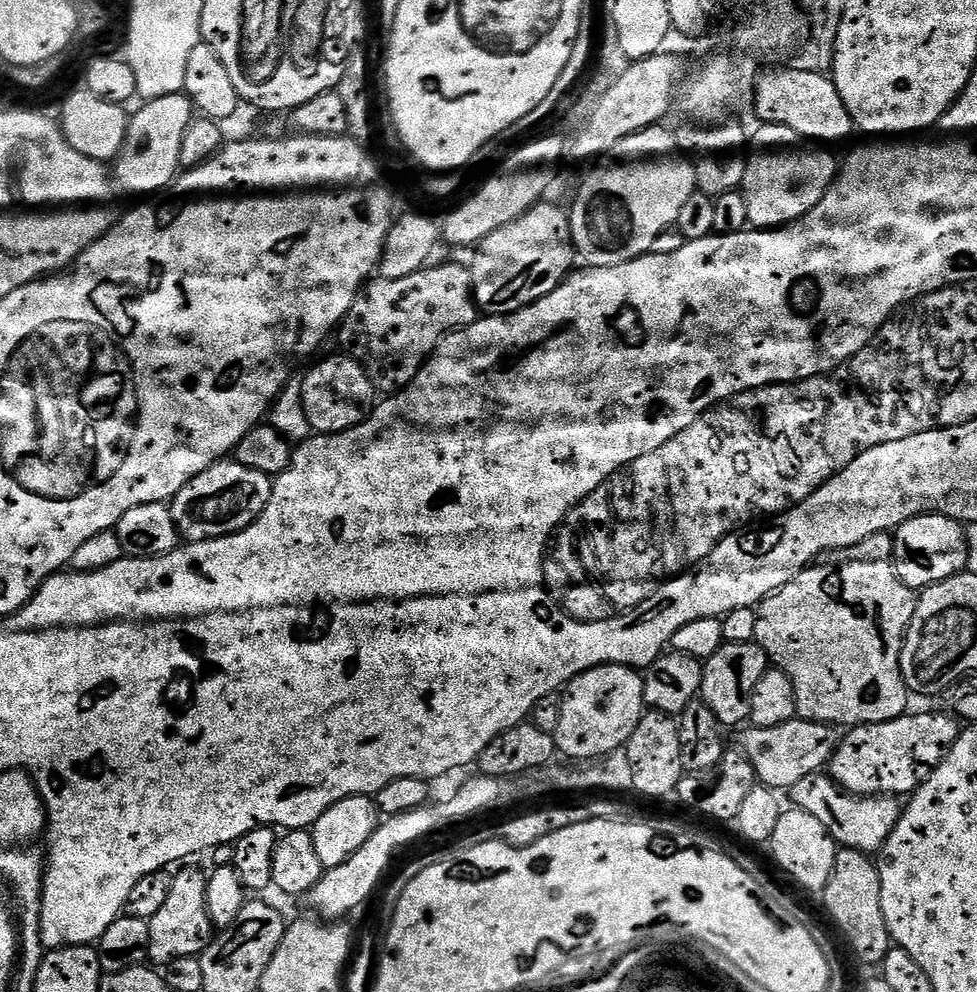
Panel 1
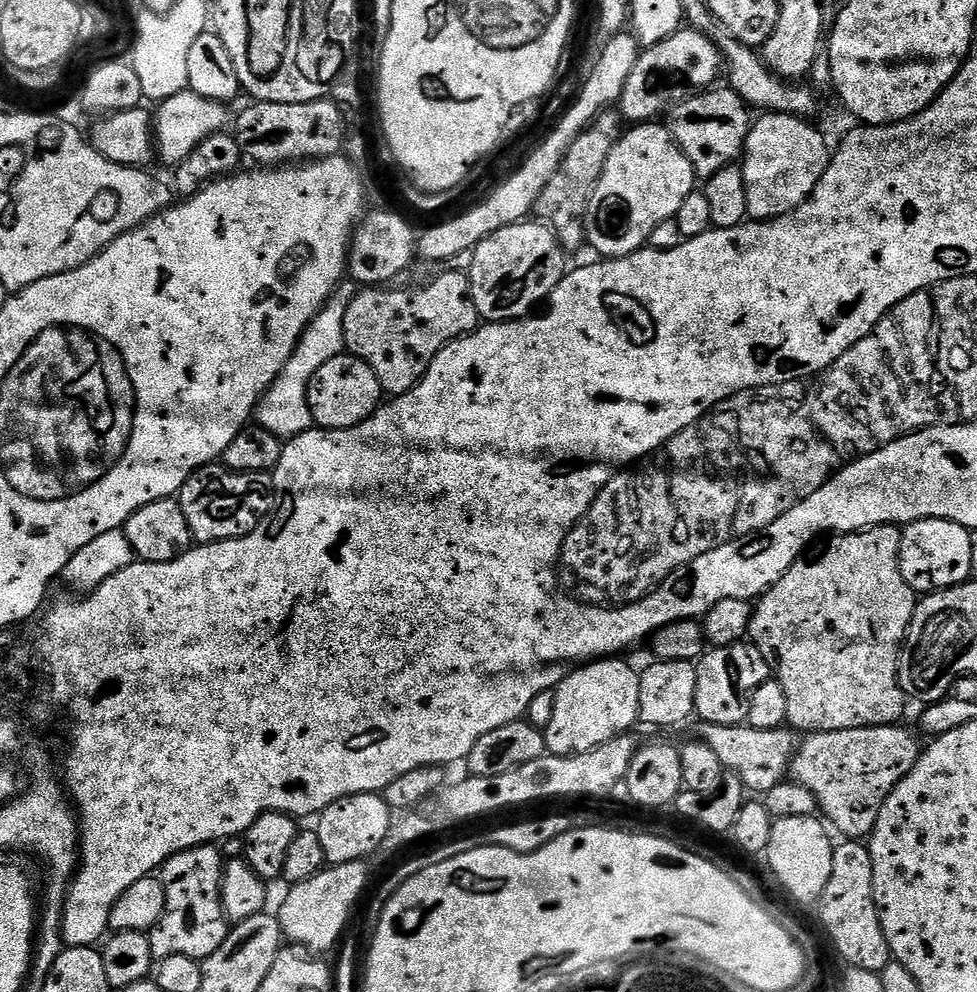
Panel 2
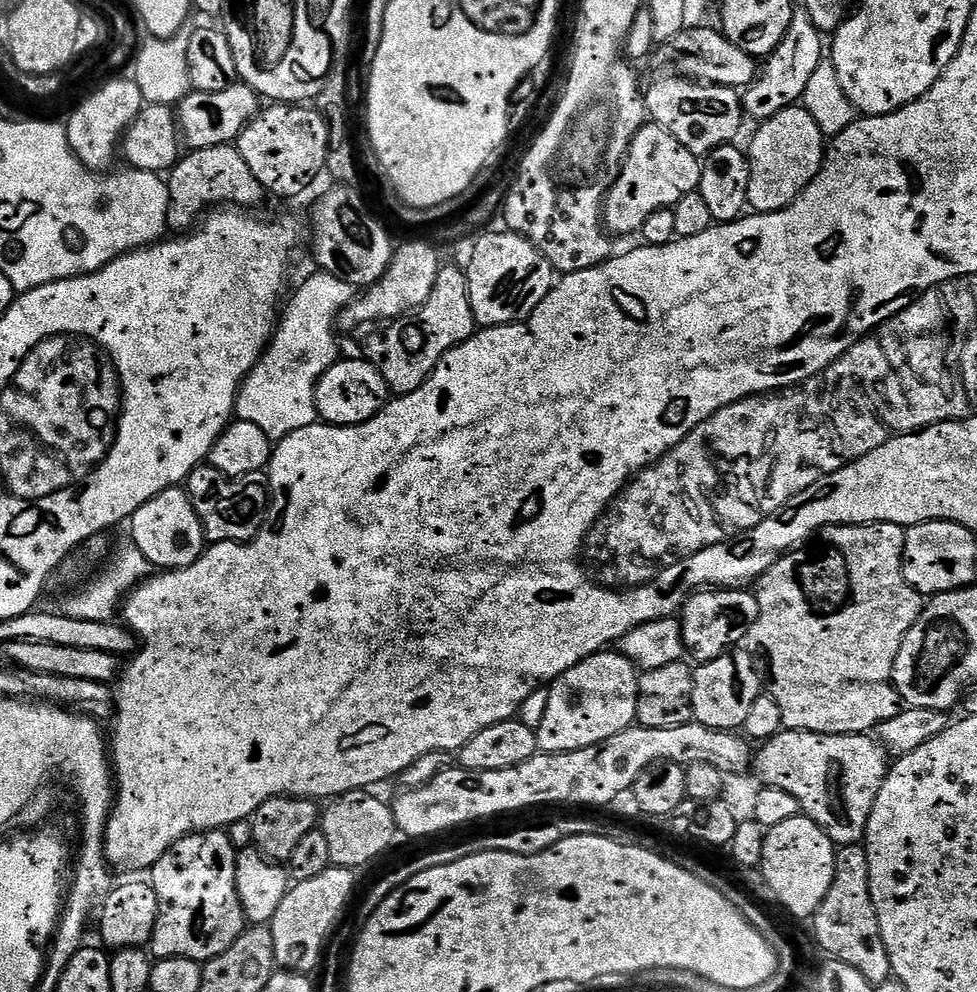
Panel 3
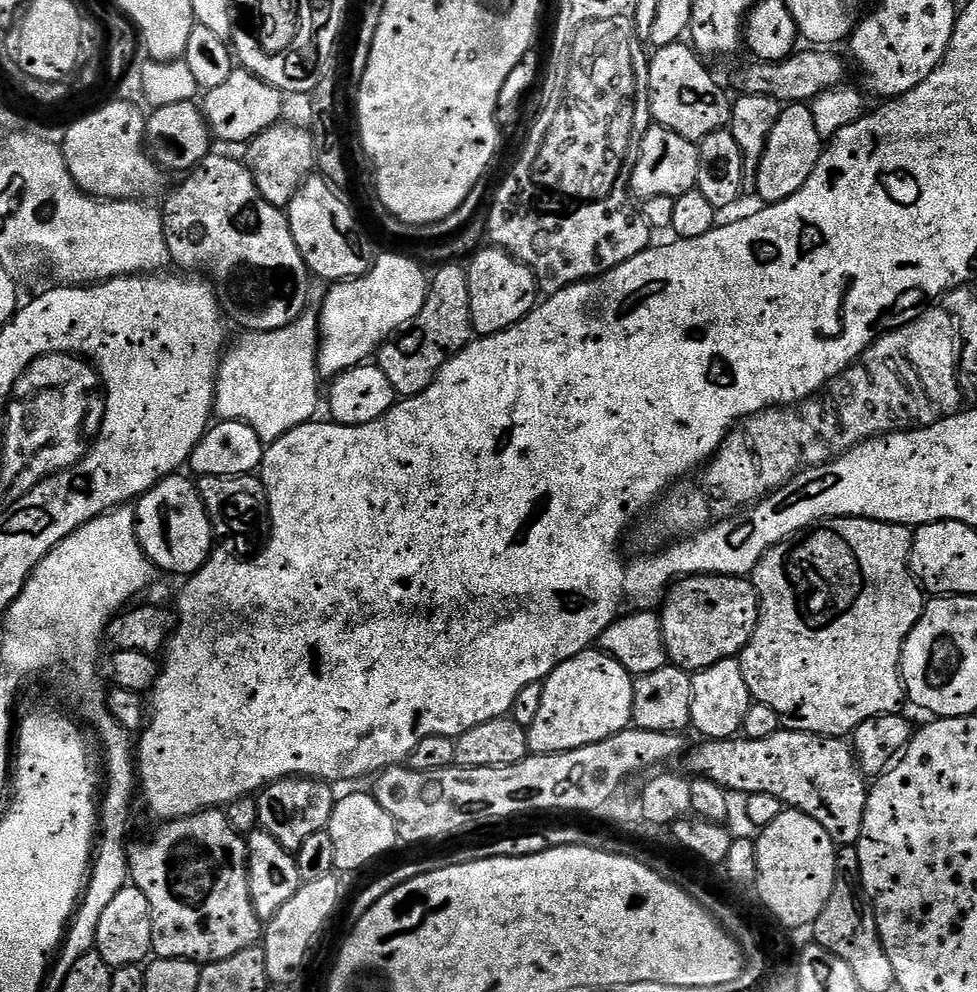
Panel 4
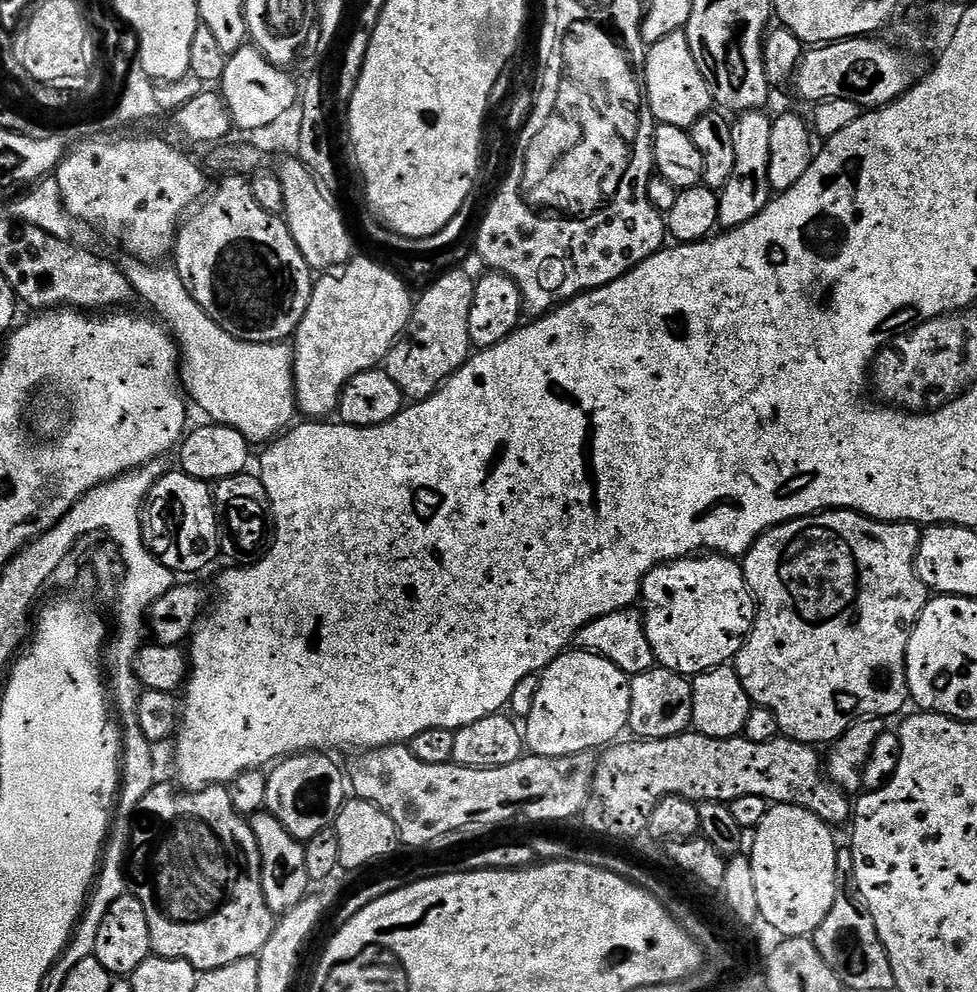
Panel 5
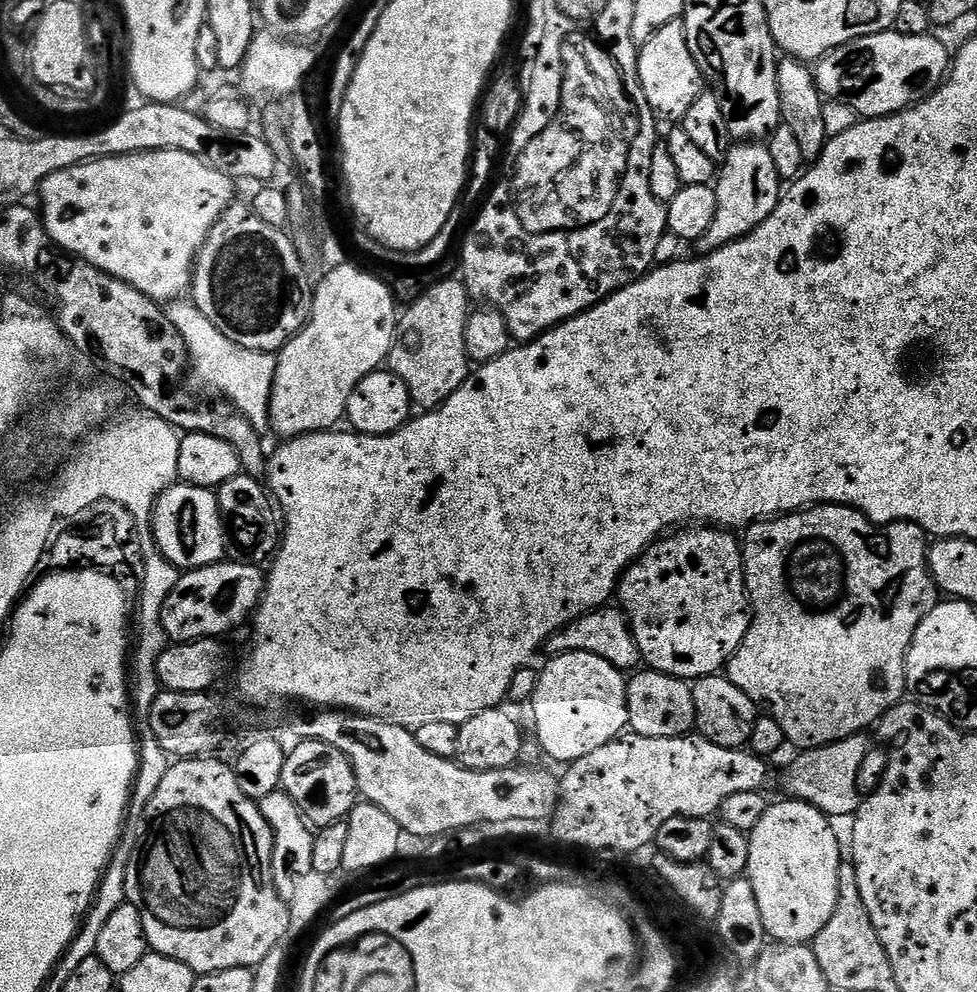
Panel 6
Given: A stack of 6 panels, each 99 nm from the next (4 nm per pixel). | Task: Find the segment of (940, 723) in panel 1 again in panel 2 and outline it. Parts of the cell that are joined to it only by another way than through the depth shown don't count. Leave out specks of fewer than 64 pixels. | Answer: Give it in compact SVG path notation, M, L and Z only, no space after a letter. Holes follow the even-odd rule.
M883 724L873 728L851 728L850 730L834 730L833 732L814 732L803 737L792 759L790 776L795 783L806 786L810 794L814 794L817 807L823 819L833 829L837 828L841 837L863 841L871 837L874 826L878 822L878 814L886 802L886 798L910 774L910 770L918 762L922 744L912 737L908 728L900 728L896 724Z

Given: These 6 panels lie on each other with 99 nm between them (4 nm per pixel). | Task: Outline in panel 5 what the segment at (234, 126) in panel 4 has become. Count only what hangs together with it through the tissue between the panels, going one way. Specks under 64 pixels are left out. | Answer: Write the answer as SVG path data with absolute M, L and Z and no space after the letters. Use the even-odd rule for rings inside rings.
M254 46L240 48L228 57L218 88L239 131L259 130L298 102L297 77L291 71L274 66Z

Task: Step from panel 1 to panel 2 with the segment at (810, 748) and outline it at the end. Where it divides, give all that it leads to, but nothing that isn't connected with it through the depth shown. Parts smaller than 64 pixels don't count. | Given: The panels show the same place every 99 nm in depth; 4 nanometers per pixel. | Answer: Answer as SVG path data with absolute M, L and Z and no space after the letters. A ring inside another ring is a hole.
M701 723L699 727L699 739L722 758L725 770L740 779L749 793L763 794L785 783L798 747L797 733L791 727L758 730L748 727L747 723L734 726Z

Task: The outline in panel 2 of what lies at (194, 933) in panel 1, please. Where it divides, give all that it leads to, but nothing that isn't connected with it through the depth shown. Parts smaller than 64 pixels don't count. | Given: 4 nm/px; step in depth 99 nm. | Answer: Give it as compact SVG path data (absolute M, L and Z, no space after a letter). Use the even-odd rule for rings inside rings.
M203 844L169 858L162 869L166 890L166 910L152 929L152 959L159 962L171 956L185 956L203 962L228 936L229 921L220 901L220 880L225 857L219 847Z

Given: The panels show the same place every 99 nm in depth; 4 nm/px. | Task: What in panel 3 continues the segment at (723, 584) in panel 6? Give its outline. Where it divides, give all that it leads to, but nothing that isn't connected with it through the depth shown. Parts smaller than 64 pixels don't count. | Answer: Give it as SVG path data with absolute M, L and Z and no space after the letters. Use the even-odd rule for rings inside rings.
M739 587L701 590L688 597L679 617L687 655L693 661L713 660L739 645L747 637L750 626L758 618L755 591ZM696 659L696 660L695 660Z

